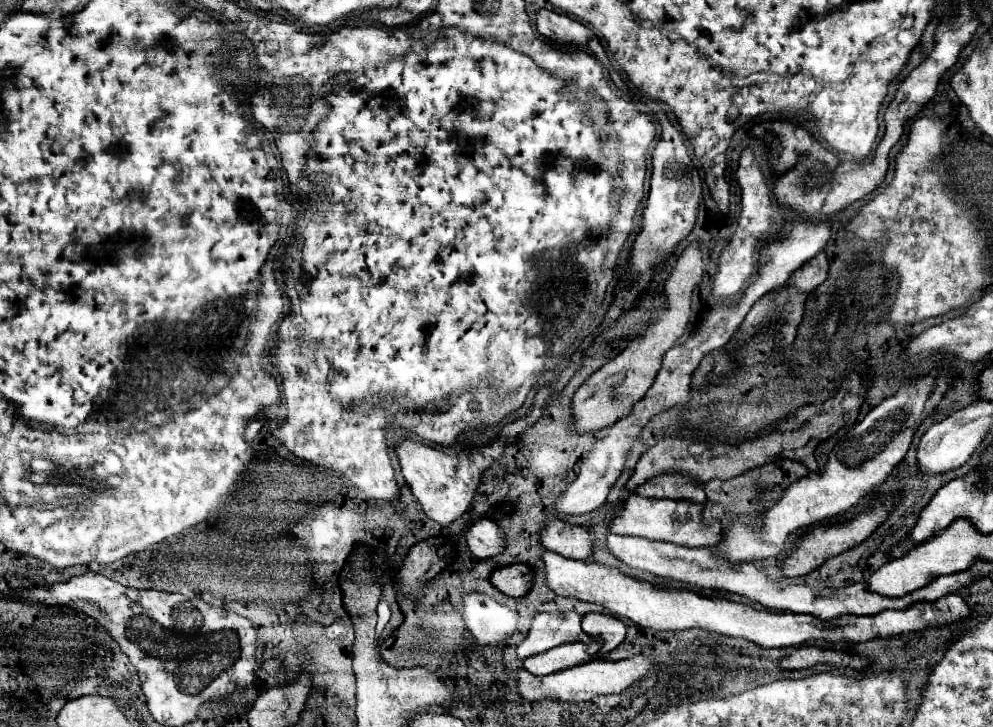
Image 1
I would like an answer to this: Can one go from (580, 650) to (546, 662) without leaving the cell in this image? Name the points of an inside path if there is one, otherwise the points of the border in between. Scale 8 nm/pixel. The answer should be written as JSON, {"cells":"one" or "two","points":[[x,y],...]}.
{"cells":"one","points":[[563,653]]}

